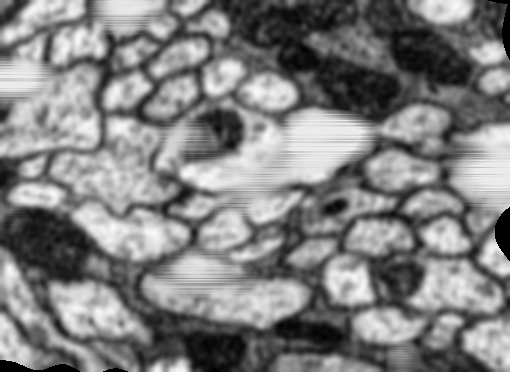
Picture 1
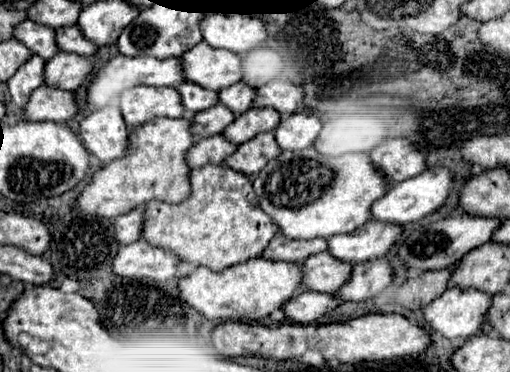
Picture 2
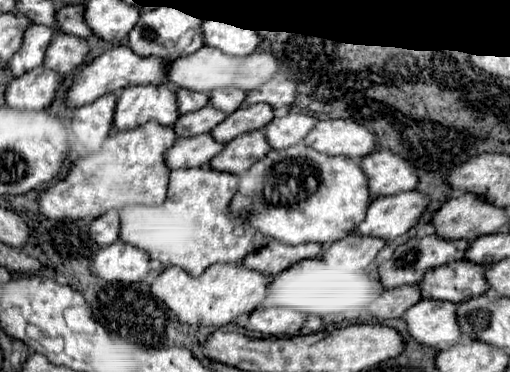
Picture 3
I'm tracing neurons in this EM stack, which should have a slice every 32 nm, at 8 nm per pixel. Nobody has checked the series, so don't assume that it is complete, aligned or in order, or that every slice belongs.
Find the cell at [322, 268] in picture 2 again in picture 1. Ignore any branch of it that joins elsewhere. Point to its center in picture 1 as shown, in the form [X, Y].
[217, 235]

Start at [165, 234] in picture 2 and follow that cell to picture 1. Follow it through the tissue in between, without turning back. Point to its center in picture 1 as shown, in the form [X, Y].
[117, 175]

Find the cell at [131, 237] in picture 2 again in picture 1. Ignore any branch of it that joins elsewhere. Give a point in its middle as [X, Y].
[31, 169]

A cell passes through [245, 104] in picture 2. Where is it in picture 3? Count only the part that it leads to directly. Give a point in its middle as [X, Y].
[228, 99]

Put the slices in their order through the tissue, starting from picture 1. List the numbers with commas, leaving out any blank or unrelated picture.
1, 3, 2

